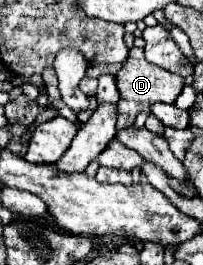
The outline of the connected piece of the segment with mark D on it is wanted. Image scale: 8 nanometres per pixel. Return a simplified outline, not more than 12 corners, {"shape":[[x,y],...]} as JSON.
{"shape":[[143,50],[117,72],[117,128],[155,102],[173,104],[185,86]]}

